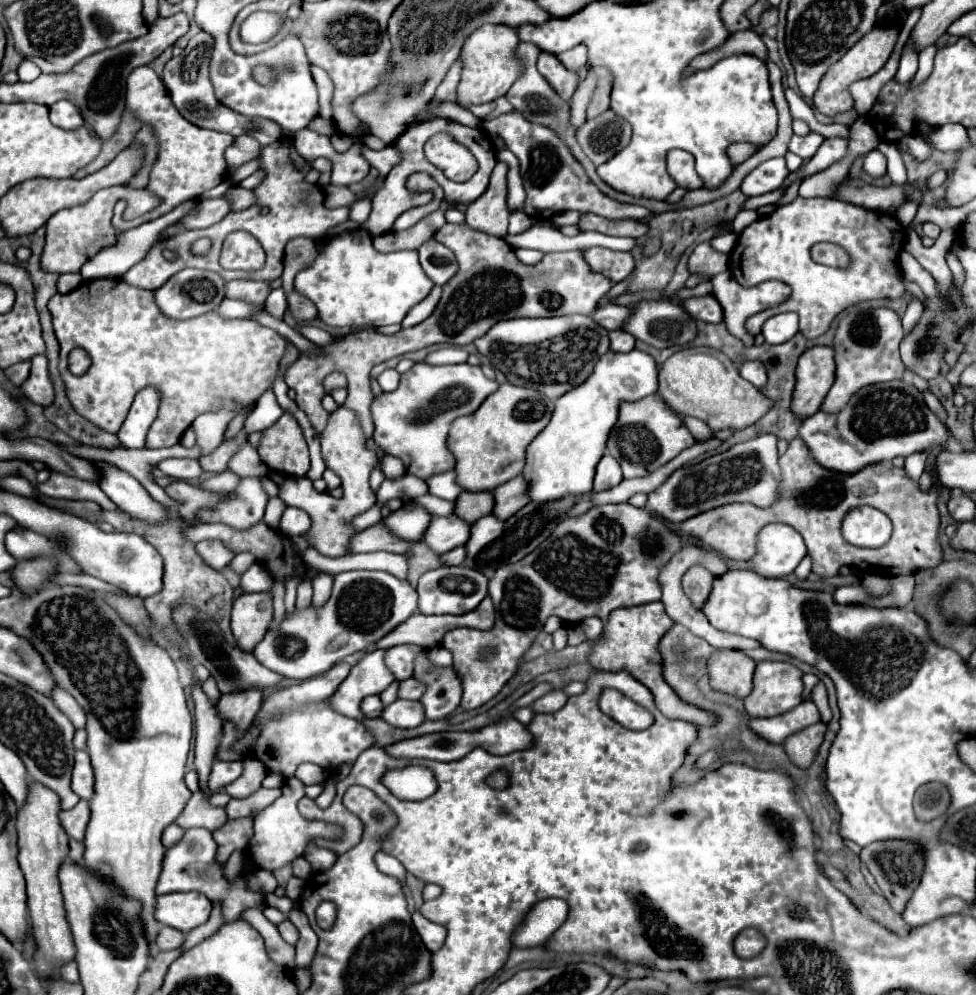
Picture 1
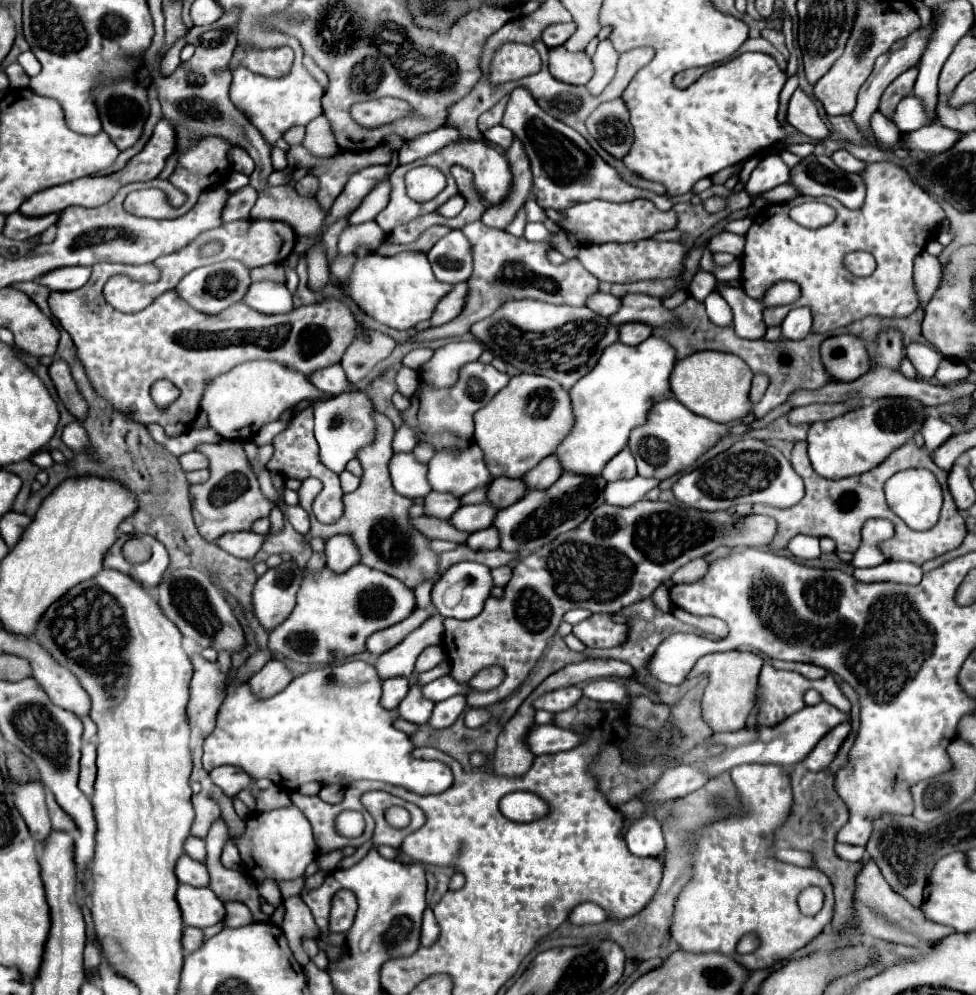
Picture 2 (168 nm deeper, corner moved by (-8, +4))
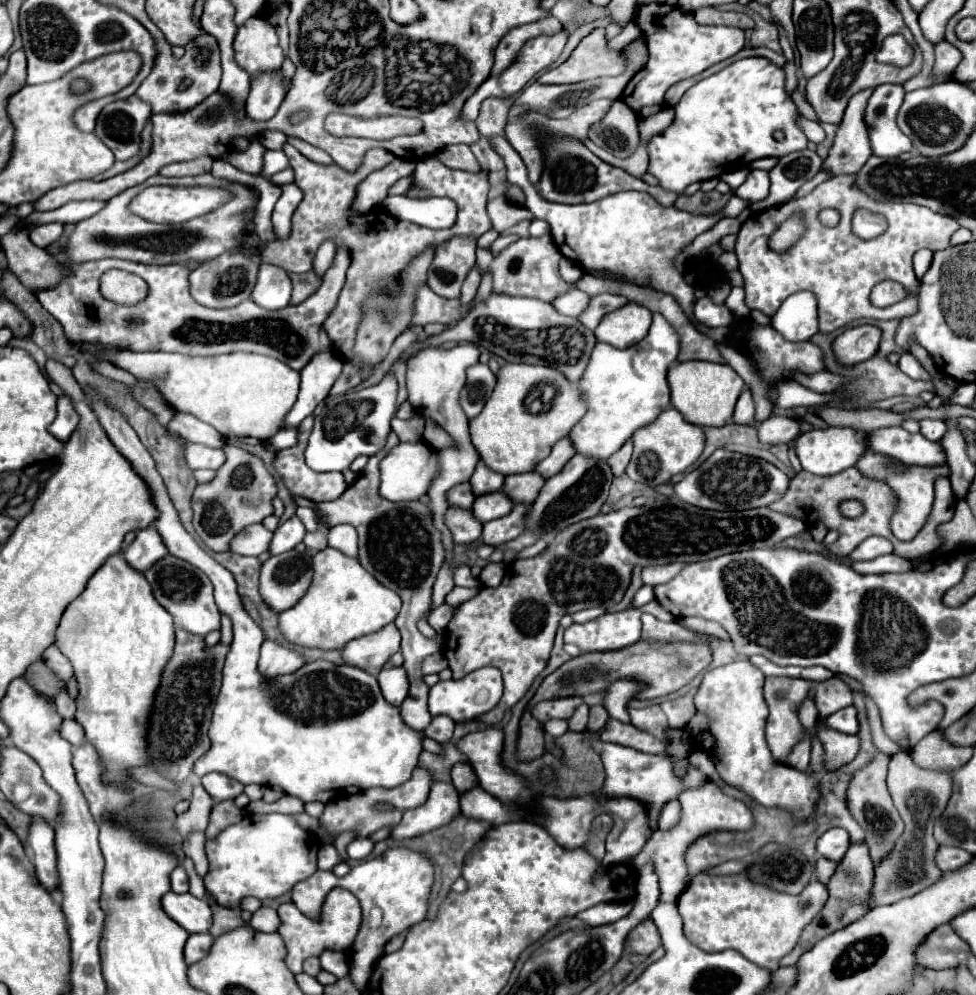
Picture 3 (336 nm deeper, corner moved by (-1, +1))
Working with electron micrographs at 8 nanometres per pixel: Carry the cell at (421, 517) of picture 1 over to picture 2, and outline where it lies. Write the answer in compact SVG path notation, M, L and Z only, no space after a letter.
M432 491L424 499L424 507L426 507L426 515L440 517L440 519L450 519L450 515L454 515L454 511L458 511L458 507L462 507L462 501L456 495Z

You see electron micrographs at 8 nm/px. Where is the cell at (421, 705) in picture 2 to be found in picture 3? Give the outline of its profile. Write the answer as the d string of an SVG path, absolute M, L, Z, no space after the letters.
M395 432L389 434L385 450L373 454L365 466L365 470L357 476L357 480L341 494L341 498L333 502L315 504L317 522L321 530L333 528L333 524L351 524L359 534L359 564L373 574L383 586L395 590L401 600L401 612L395 618L395 626L401 630L401 652L403 652L403 668L409 676L409 694L405 702L399 706L401 718L413 730L423 730L431 722L431 714L427 708L427 692L429 686L423 682L421 660L427 654L439 652L437 638L425 638L417 630L417 620L429 612L431 588L437 578L437 572L443 564L443 544L441 534L431 522L429 506L423 502L389 502L379 494L379 462L385 458L389 448L397 446L399 438Z

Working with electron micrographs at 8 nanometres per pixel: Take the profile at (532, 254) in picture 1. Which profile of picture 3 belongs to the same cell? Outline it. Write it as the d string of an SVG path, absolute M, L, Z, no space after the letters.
M561 258L561 262L559 262L559 272L561 272L561 276L565 278L565 280L569 280L569 282L577 282L581 276L583 276L583 268L579 268L573 260L569 260L569 258Z

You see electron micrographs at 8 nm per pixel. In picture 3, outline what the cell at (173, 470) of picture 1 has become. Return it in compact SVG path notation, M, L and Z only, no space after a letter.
M187 444L185 460L191 470L199 470L199 468L217 470L225 462L225 456L223 456L221 448L209 448L203 444Z

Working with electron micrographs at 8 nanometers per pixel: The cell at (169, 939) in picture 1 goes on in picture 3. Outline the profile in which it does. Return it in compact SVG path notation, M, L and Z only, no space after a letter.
M203 932L203 934L191 934L187 944L185 944L185 962L187 964L193 964L197 960L201 960L209 948L213 944L213 936L209 932Z

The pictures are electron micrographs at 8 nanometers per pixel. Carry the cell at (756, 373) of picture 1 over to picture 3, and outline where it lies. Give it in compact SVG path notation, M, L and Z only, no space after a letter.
M749 388L739 396L737 404L735 404L735 414L733 414L733 422L735 424L745 424L745 426L757 426L759 422L753 418L755 414L755 404L751 398Z

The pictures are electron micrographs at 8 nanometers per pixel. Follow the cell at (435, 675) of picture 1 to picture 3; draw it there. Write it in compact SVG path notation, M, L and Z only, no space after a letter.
M441 714L441 716L435 716L435 718L431 720L431 724L429 724L423 732L425 732L425 736L433 738L435 742L445 744L445 742L451 740L451 736L453 736L453 728L455 728L453 718Z

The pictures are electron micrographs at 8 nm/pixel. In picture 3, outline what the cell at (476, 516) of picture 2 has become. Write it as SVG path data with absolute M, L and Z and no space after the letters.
M493 492L493 494L483 494L479 498L475 498L473 502L473 516L479 522L491 522L497 518L503 518L509 514L509 510L513 510L513 500L509 500L505 494L501 492Z

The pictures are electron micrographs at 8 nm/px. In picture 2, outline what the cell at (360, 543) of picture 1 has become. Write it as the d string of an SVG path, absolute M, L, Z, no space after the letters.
M416 517L412 519L412 525L424 533L428 539L446 539L446 541L456 541L456 543L466 543L468 535L466 531L456 531L456 527L450 525L446 519L436 519L436 517Z

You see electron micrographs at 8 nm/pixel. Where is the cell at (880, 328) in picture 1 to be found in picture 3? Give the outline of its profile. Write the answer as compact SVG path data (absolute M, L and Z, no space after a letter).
M771 414L765 422L759 424L759 440L765 444L789 444L799 434L799 422L781 416Z

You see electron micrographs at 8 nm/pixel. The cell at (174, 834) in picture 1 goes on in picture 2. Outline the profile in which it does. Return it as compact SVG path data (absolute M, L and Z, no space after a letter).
M188 837L184 849L186 849L186 855L188 855L188 857L194 857L196 861L206 863L206 845L204 845L204 839Z

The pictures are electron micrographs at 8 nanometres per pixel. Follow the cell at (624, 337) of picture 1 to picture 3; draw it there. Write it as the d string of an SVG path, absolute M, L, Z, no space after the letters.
M629 302L627 306L607 314L597 326L597 342L611 344L615 348L629 348L645 338L651 326L653 314L645 306Z

